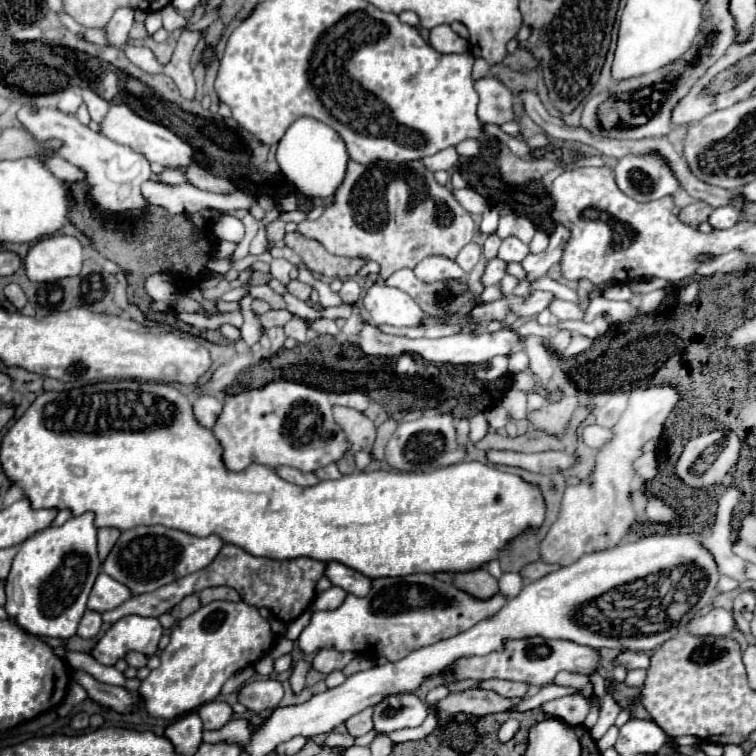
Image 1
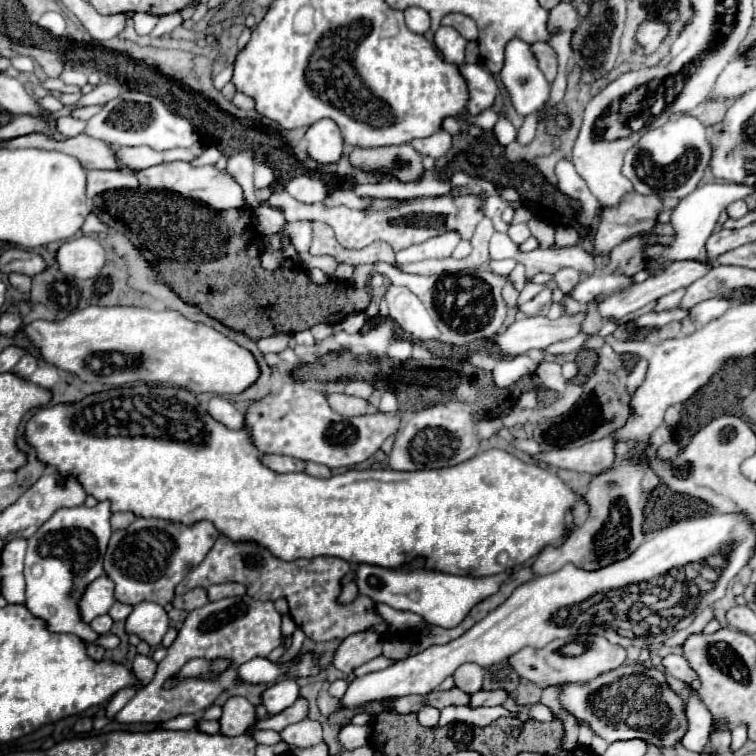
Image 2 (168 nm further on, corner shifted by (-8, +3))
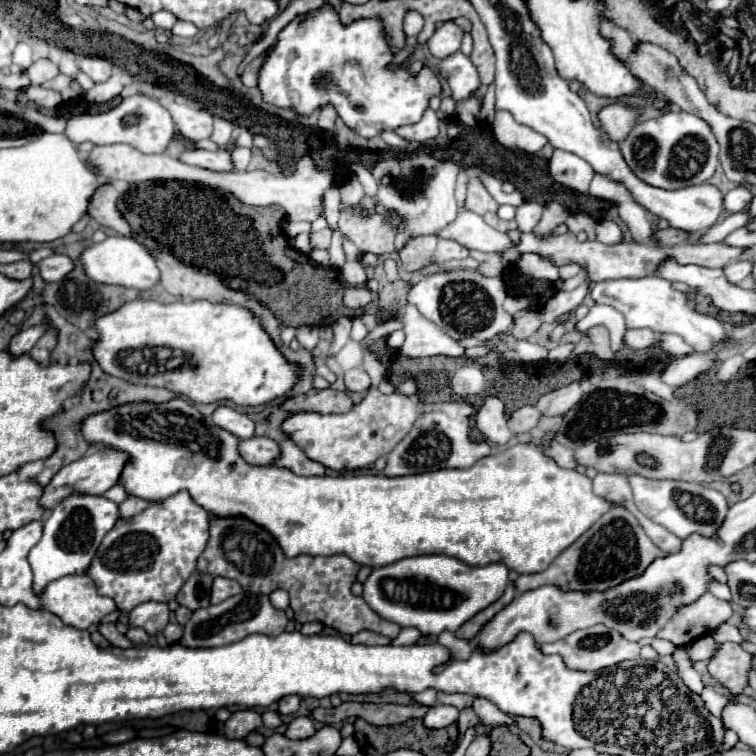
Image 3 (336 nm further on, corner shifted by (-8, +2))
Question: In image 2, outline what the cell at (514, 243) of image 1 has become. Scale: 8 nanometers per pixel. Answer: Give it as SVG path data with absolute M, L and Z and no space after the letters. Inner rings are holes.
M518 223L518 225L510 225L510 229L508 229L508 235L510 235L510 239L514 241L514 243L524 243L528 237L530 237L530 229L528 229L528 225L526 223Z

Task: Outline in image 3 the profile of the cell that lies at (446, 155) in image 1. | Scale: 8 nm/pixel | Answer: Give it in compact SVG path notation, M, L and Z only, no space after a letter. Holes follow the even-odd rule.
M426 108L422 114L422 120L418 124L406 124L402 128L396 128L396 134L406 138L406 140L416 140L416 142L426 142L430 138L436 138L439 134L440 120L434 110Z

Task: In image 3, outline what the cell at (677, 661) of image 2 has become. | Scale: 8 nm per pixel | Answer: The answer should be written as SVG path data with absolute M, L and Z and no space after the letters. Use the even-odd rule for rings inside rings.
M706 686L706 690L702 692L702 700L706 702L706 708L708 708L714 716L720 716L720 712L722 712L724 704L726 704L728 700L734 700L734 696L732 696L732 698L728 698L724 690L722 690L722 694L720 694L720 692L716 692L714 688Z

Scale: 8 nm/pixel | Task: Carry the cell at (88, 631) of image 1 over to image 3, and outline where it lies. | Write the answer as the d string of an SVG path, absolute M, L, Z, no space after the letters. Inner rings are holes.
M100 624L98 630L100 630L100 634L102 634L112 646L118 646L118 648L130 648L130 646L132 646L132 642L130 642L124 634L118 632L116 624Z

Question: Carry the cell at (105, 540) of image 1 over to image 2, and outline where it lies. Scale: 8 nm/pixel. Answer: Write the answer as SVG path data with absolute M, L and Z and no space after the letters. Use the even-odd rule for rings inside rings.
M128 511L126 513L114 513L110 519L110 525L114 531L120 531L120 529L126 529L134 519L136 519L136 515L128 513Z

